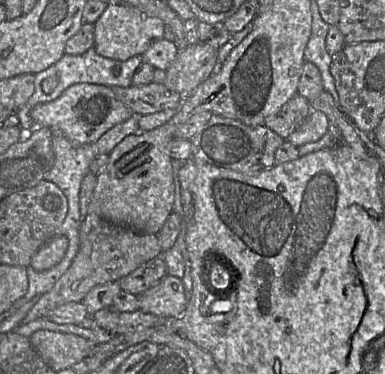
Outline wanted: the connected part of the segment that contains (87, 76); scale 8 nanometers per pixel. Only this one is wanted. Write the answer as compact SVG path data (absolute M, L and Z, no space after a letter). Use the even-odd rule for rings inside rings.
M94 47L90 48L86 53L82 55L69 55L64 54L59 61L51 65L49 68L36 73L35 76L35 89L32 96L26 102L26 104L20 108L16 114L19 118L19 127L23 131L33 130L36 125L31 118L30 112L32 108L41 103L48 103L56 100L60 95L69 87L75 84L97 84L106 87L129 87L132 85L132 78L136 69L142 63L142 56L134 56L124 62L104 58L97 54ZM119 65L121 67L121 72L119 76L115 76L112 72L114 66ZM52 77L57 81L55 89L50 94L45 94L41 89L41 83L44 79Z

